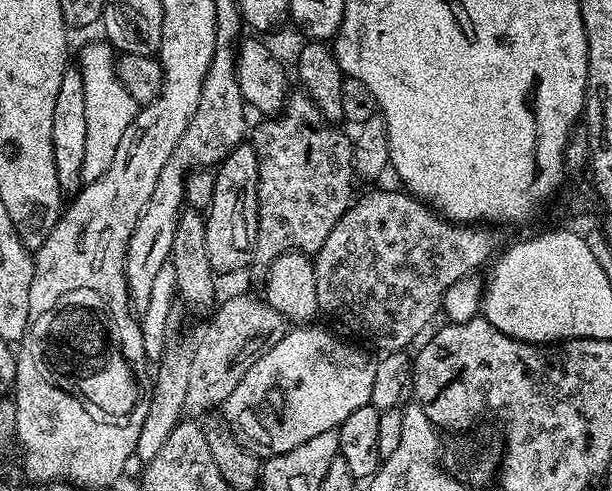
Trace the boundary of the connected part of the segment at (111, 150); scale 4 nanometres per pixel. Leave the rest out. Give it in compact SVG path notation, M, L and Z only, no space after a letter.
M93 42L81 54L79 69L83 76L83 88L87 92L87 154L83 156L81 169L82 183L94 182L111 168L111 160L115 160L115 148L119 148L119 140L123 140L123 132L132 124L139 103L123 88L117 80L115 51L108 42Z

